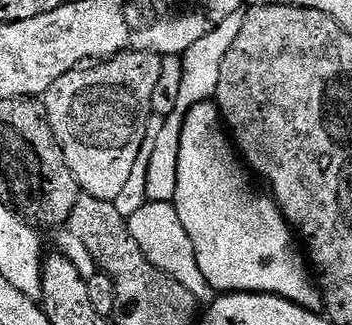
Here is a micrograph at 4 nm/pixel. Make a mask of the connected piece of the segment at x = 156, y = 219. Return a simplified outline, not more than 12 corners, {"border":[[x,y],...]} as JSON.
{"border":[[144,201],[127,218],[137,248],[210,304],[193,240],[169,202]]}

